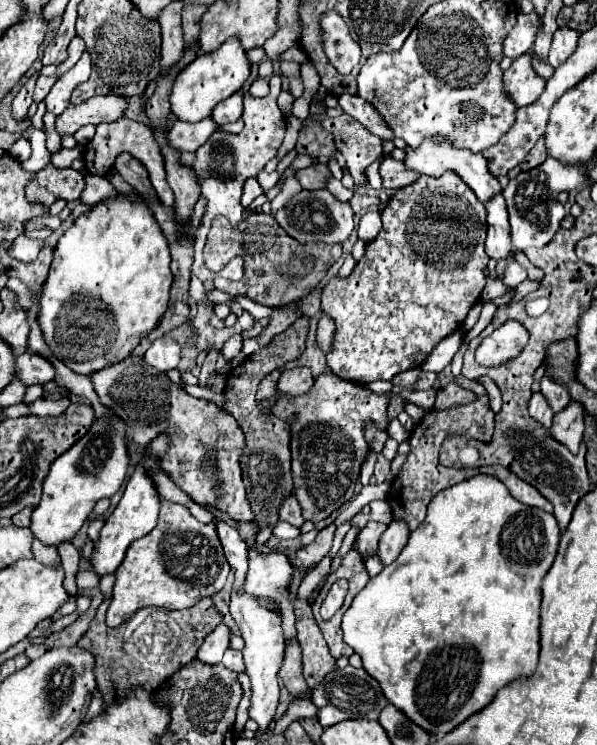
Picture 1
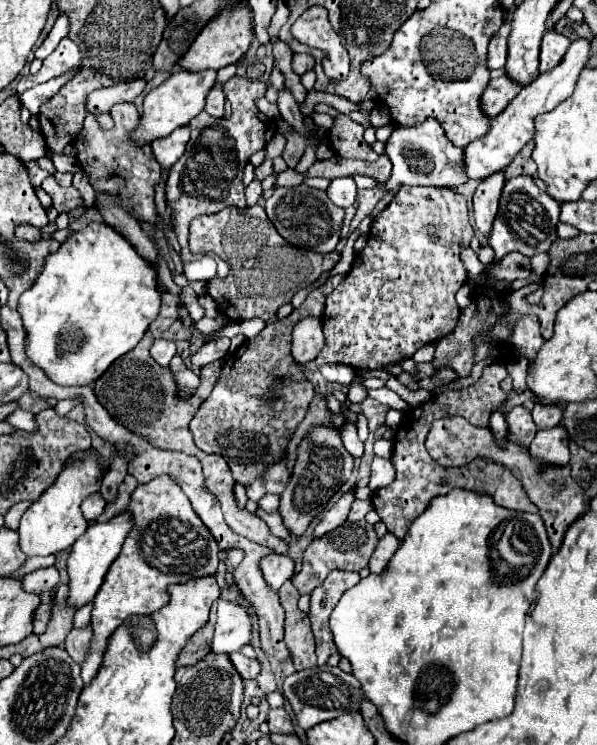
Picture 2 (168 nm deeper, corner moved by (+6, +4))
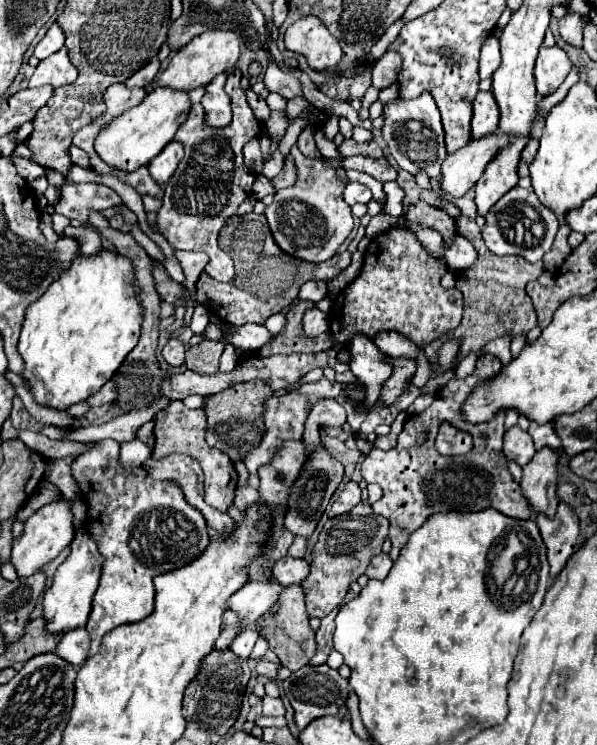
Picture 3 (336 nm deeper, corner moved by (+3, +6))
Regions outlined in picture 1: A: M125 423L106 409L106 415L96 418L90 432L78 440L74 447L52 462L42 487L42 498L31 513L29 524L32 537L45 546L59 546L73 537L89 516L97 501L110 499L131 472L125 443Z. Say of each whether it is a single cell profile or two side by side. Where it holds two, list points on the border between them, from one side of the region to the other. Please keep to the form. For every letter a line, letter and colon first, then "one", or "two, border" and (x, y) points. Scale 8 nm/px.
A: one

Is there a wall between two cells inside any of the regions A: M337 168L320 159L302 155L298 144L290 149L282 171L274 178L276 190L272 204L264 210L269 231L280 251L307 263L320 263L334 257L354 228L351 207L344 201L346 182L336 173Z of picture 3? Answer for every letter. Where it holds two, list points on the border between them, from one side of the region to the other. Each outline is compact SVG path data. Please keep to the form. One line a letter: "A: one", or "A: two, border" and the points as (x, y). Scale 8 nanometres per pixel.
A: two, border (290, 155), (295, 168), (295, 178), (289, 185), (276, 191)

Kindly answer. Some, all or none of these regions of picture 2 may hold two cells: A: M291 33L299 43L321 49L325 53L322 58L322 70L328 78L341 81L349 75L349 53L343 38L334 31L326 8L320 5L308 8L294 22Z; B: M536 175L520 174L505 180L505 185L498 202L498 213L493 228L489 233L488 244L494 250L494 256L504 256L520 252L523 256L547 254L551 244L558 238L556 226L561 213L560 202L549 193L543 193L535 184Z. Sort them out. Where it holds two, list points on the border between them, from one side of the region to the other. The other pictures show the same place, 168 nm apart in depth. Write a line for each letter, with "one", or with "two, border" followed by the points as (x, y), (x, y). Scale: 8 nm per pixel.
A: one
B: one

